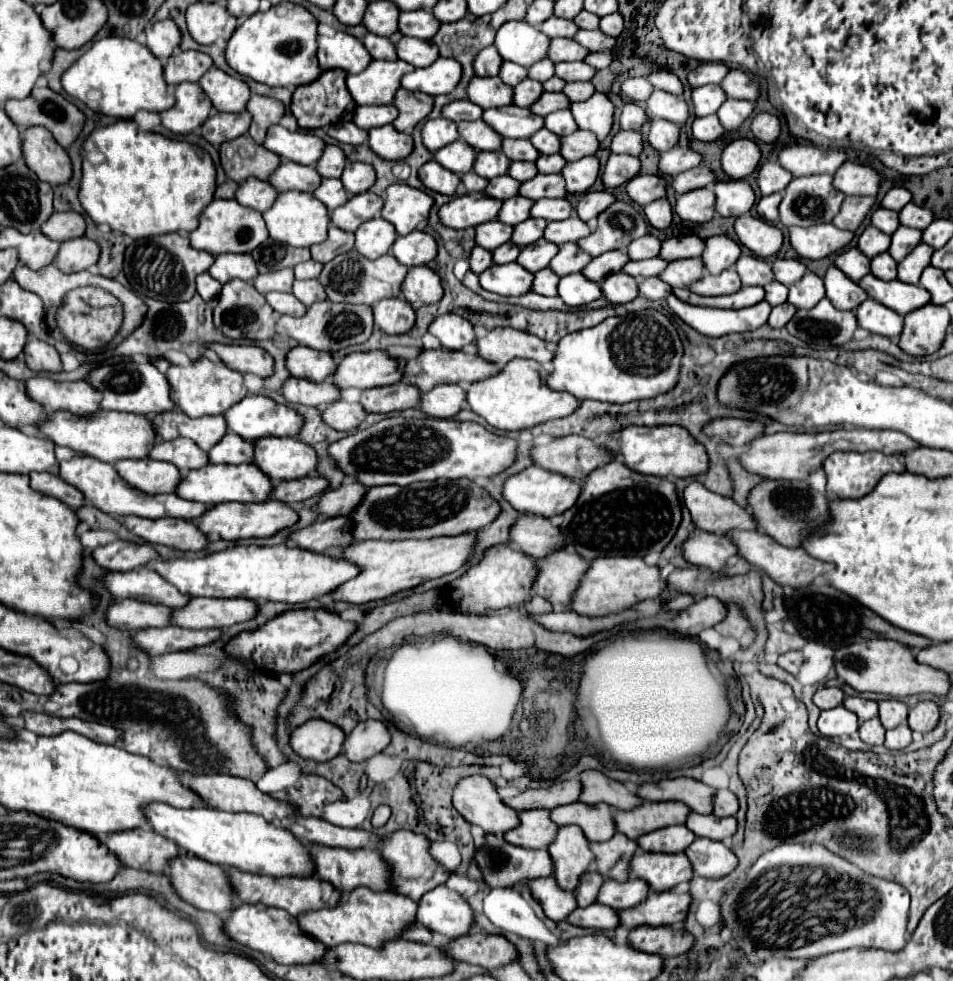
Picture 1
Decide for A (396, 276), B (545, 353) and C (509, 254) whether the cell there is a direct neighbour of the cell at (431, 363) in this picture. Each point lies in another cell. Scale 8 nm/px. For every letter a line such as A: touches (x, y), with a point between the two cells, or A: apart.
A: apart
B: touches (489, 361)
C: apart

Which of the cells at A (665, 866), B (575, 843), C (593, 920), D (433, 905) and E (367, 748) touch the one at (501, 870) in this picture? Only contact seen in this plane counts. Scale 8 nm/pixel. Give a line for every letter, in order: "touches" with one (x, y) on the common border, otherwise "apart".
A: apart
B: touches (552, 861)
C: apart
D: apart
E: apart

